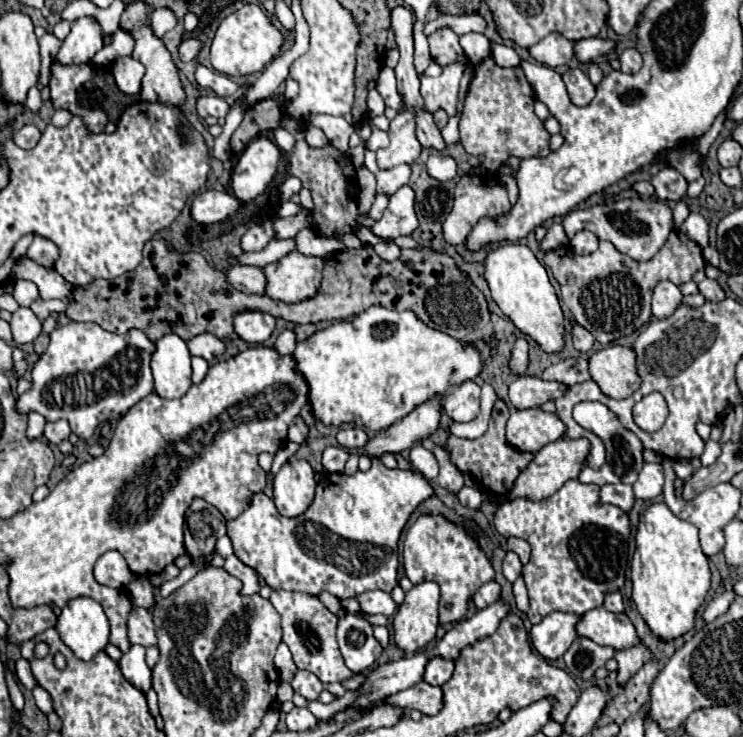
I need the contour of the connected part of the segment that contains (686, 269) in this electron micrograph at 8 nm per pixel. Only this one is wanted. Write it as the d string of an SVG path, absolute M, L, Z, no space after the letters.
M672 231L666 245L656 253L654 259L646 263L634 261L620 253L610 241L600 241L600 247L590 255L576 255L572 253L570 245L552 249L544 255L544 265L550 267L552 275L560 283L562 297L570 307L576 323L588 329L598 343L608 345L624 335L638 331L650 321L652 289L660 281L682 285L692 281L694 273L706 263L698 243L688 239L682 231Z

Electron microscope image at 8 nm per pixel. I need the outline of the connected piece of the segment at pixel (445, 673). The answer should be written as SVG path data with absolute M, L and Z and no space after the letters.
M434 657L428 665L426 665L426 673L424 673L424 681L430 685L444 685L454 673L454 661L442 659L442 657Z

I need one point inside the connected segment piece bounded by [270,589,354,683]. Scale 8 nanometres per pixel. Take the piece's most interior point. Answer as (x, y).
(309, 628)

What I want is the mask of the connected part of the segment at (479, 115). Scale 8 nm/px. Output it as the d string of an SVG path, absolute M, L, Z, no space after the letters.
M486 57L474 67L468 95L460 117L460 143L470 155L484 155L482 173L492 175L508 157L546 157L550 153L550 133L534 113L534 91L518 67L500 67L494 57Z

